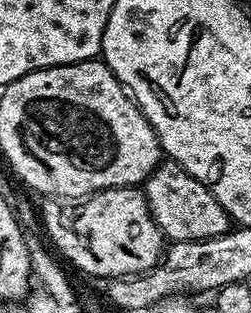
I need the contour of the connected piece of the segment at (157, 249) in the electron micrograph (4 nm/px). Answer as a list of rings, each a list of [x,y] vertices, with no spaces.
[[[109,187],[96,191],[81,204],[83,207],[74,223],[66,220],[61,202],[43,203],[46,204],[42,207],[42,219],[51,241],[62,250],[61,258],[71,259],[86,275],[99,275],[102,281],[119,279],[121,275],[141,275],[158,264],[162,257],[164,236],[152,217],[145,190]]]

